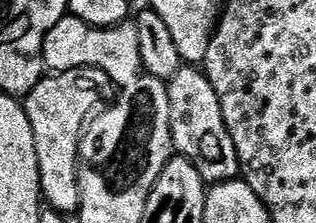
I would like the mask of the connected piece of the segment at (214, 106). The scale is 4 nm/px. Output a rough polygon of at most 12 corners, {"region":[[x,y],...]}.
{"region":[[204,70],[167,80],[171,137],[206,184],[241,174]]}

